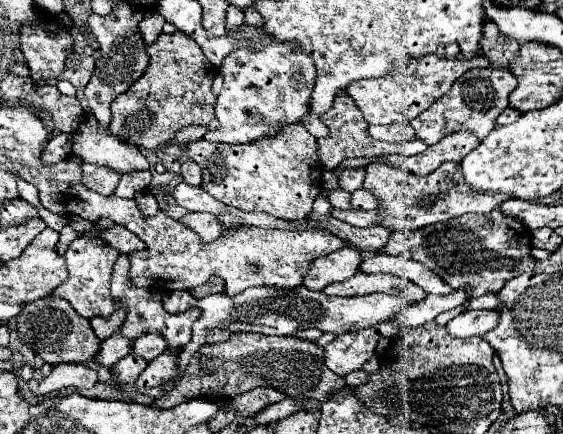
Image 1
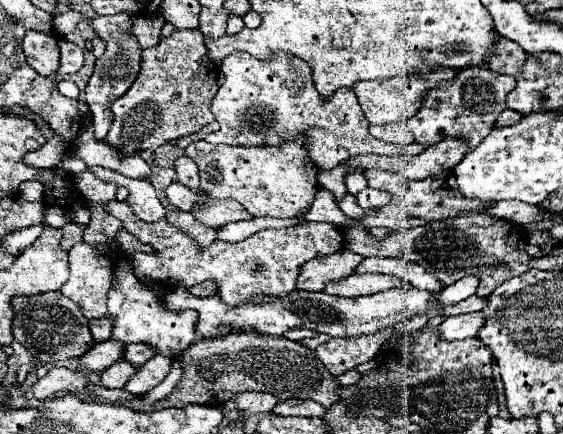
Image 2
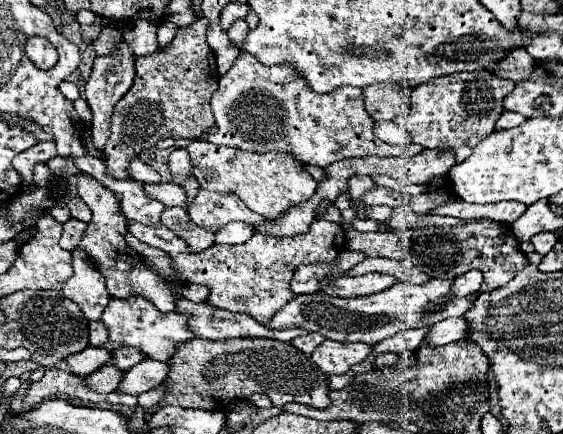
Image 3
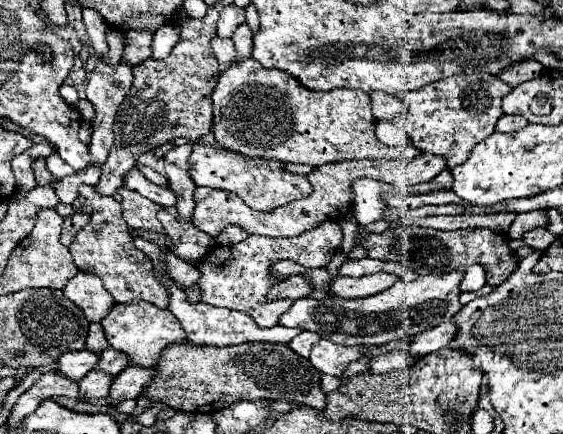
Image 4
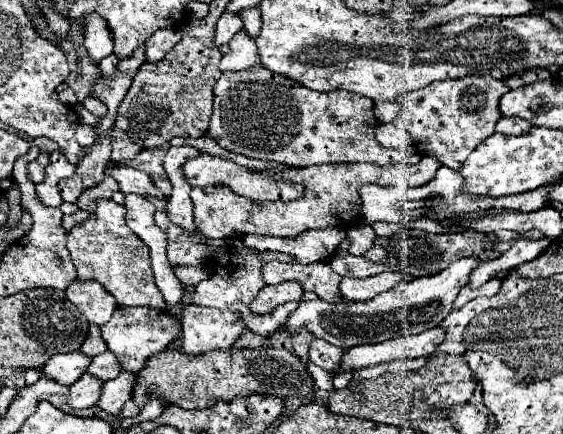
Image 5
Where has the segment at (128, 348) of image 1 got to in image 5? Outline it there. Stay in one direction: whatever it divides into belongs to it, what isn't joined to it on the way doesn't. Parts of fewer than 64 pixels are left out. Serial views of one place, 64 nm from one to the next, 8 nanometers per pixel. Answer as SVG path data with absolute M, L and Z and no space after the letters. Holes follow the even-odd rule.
M68 352L68 354L56 354L52 356L44 368L42 374L46 378L52 378L60 384L68 384L72 386L88 368L88 364L92 362L90 356L84 356L82 352Z

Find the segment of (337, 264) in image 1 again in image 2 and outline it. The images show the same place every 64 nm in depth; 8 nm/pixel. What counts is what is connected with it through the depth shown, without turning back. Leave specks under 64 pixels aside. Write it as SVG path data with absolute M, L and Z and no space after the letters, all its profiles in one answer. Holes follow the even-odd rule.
M340 250L340 252L334 252L332 256L310 260L308 264L302 266L296 288L308 290L308 292L318 292L328 282L342 280L342 278L348 278L350 274L354 274L356 266L362 260L364 258L352 250Z

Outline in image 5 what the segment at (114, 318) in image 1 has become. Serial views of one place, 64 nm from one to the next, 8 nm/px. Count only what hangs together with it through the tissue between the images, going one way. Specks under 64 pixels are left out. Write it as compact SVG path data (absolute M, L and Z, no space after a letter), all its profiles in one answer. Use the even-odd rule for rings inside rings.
M90 324L90 332L88 332L88 338L84 340L82 348L80 348L84 354L88 356L98 356L100 352L106 350L106 346L102 344L102 336L100 336L100 326L96 324Z

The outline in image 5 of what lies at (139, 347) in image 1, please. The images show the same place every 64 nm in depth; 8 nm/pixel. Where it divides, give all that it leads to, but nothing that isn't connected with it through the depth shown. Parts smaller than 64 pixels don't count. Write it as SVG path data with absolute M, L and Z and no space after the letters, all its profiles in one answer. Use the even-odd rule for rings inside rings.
M102 352L100 356L92 358L92 364L88 366L86 372L94 374L96 378L106 382L106 380L112 380L120 374L120 364L118 364L116 356L112 356L112 352Z

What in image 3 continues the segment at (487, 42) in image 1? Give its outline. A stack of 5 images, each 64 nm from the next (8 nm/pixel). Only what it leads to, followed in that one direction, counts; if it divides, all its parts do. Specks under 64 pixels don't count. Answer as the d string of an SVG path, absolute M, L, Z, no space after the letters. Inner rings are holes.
M512 48L512 54L504 56L504 60L500 60L500 64L492 68L492 72L500 78L520 82L532 74L534 66L536 66L536 60L524 48Z

